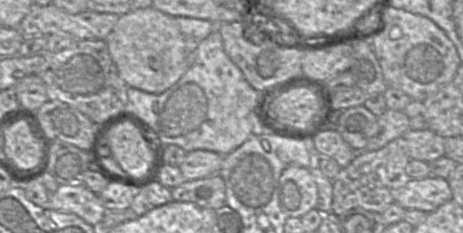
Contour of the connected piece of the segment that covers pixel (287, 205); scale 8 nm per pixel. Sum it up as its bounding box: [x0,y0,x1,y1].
[279,165,318,217]

